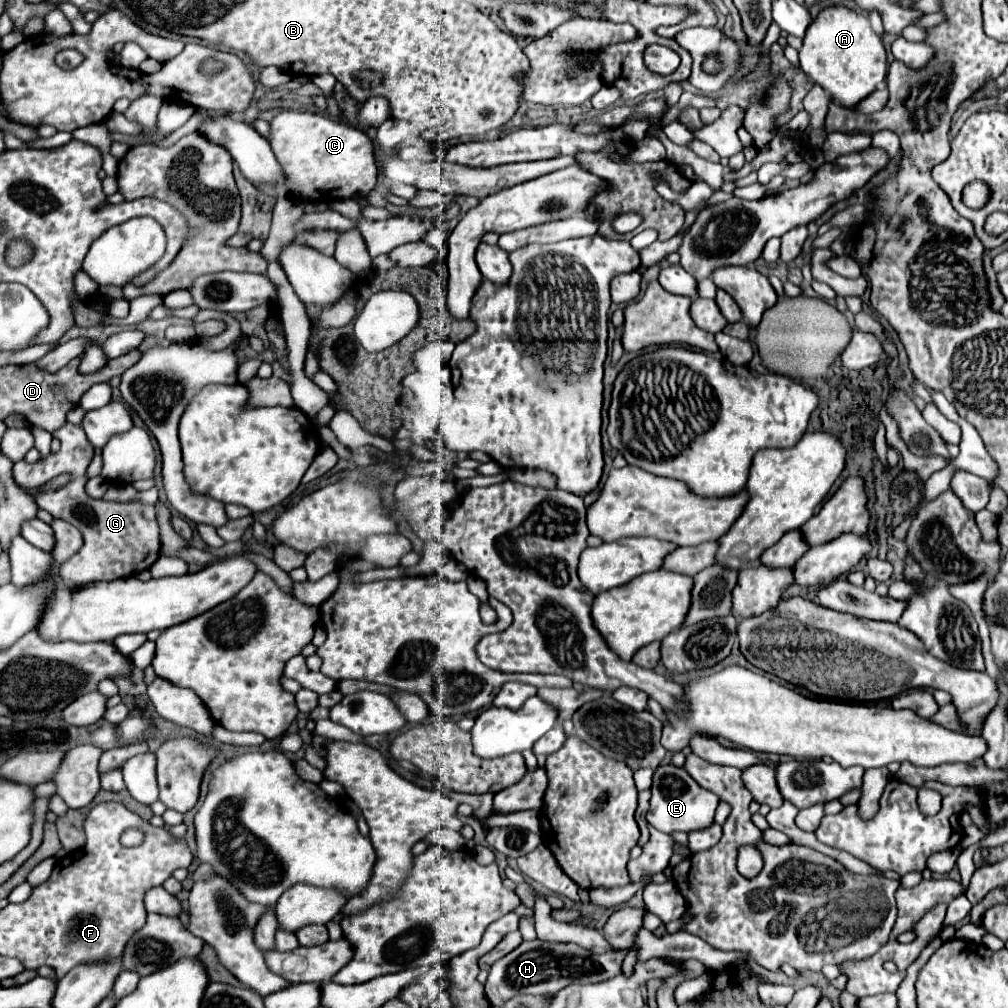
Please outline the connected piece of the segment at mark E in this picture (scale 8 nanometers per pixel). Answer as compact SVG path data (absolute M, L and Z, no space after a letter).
M670 763L668 765L660 765L654 771L650 791L652 791L652 799L650 799L648 823L654 825L662 833L672 833L672 831L686 831L686 833L690 833L690 831L704 829L704 827L712 825L716 807L720 803L720 799L712 791L700 787L690 777L690 773L686 773L686 769L674 767Z

